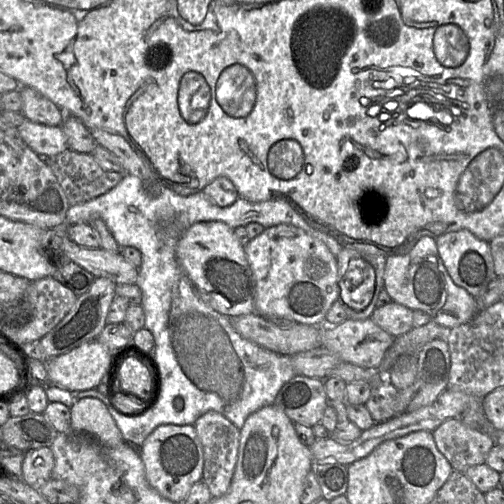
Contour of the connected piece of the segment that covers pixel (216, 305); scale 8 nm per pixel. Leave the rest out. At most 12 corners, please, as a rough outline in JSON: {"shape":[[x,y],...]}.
{"shape":[[198,222],[176,256],[198,296],[235,318],[254,279],[234,229]]}

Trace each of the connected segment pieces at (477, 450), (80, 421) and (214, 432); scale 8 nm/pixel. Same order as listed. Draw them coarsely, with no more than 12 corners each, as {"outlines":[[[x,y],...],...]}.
{"outlines":[[[460,418],[432,433],[457,472],[485,464],[495,445]],[[76,399],[73,432],[91,435],[108,447],[124,443],[101,400]],[[209,411],[194,423],[202,480],[212,498],[230,488],[240,430]]]}

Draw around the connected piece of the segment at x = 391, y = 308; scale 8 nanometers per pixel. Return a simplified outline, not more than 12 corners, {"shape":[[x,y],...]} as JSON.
{"shape":[[394,301],[370,318],[393,337],[414,328],[413,310]]}

